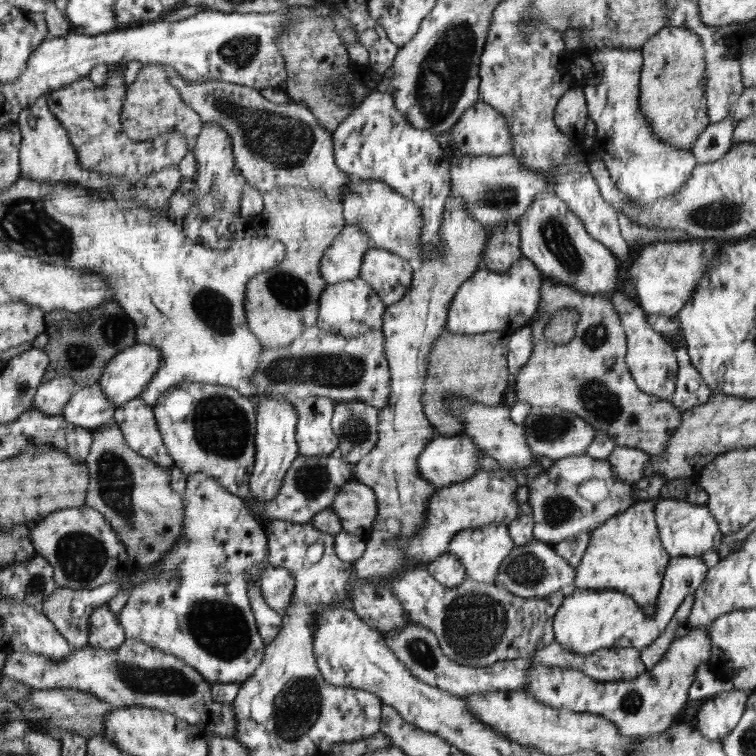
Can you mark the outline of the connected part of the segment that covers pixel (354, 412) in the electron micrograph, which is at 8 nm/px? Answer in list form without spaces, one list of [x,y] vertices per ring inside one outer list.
[[[360,401],[336,404],[332,430],[342,441],[338,445],[341,456],[351,464],[366,456],[378,442],[379,409]]]

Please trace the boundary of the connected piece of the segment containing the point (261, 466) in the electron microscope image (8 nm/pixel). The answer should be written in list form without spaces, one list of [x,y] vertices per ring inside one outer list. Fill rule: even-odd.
[[[262,400],[258,406],[258,427],[255,430],[256,464],[255,472],[250,476],[250,488],[252,498],[260,500],[259,504],[272,502],[280,493],[284,484],[284,476],[288,468],[292,466],[294,459],[299,455],[298,438],[294,438],[294,432],[298,432],[299,414],[296,413],[292,401],[286,400]]]

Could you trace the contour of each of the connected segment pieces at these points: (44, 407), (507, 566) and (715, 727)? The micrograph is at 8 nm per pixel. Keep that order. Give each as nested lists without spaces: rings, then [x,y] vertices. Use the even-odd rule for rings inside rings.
[[[70,376],[46,379],[40,387],[31,409],[42,410],[48,416],[61,414],[68,404],[68,399],[72,398],[72,394],[78,388]]]
[[[532,540],[522,546],[515,545],[511,554],[504,559],[499,578],[494,584],[506,587],[516,596],[534,599],[547,597],[560,589],[569,592],[576,582],[576,568],[557,553],[551,544]]]
[[[734,688],[705,700],[698,712],[697,730],[712,741],[721,741],[738,725],[745,712],[748,692]]]

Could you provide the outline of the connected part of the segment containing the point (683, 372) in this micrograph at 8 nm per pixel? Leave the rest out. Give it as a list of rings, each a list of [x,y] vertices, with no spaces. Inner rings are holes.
[[[685,345],[677,349],[678,353],[678,386],[670,401],[682,411],[700,406],[710,399],[711,388],[704,382],[702,376],[691,365]]]

